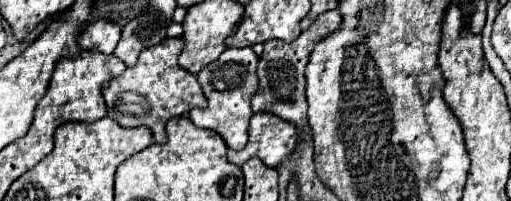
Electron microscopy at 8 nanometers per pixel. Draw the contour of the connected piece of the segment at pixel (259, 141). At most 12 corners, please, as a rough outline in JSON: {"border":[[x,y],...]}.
{"border":[[252,114],[244,150],[228,150],[242,166],[258,156],[278,166],[294,152],[296,126],[274,114]]}

